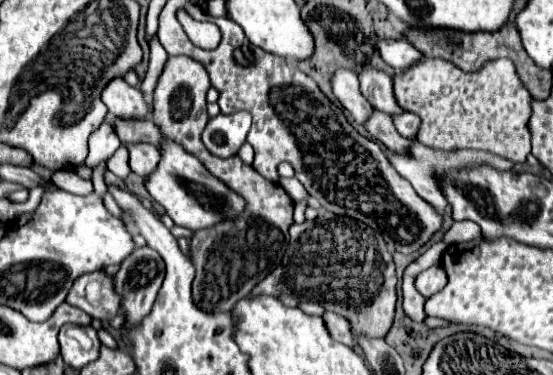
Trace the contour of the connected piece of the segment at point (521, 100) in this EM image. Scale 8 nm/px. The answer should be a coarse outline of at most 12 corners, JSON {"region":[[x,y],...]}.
{"region":[[508,58],[394,76],[418,140],[530,154],[532,96]]}

